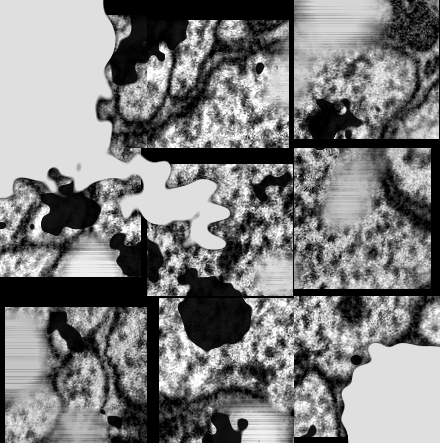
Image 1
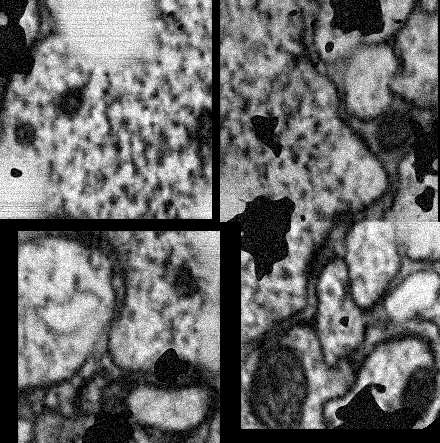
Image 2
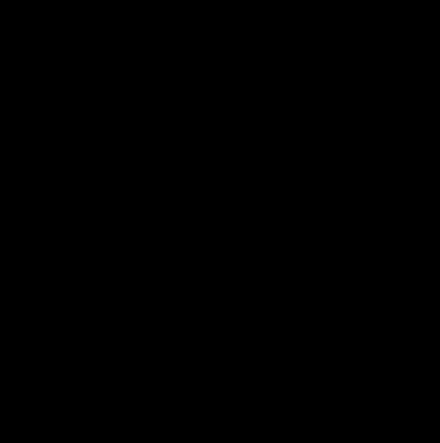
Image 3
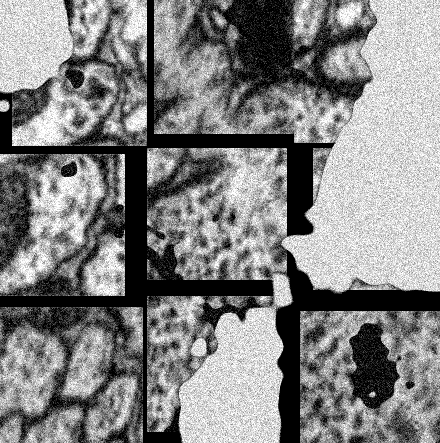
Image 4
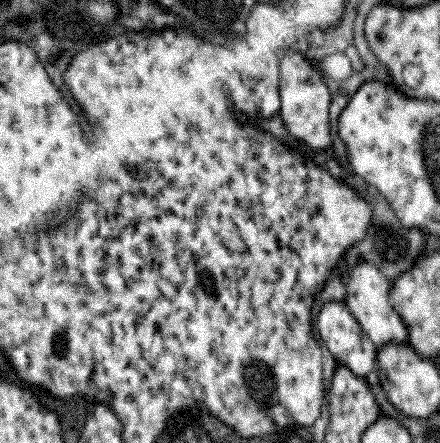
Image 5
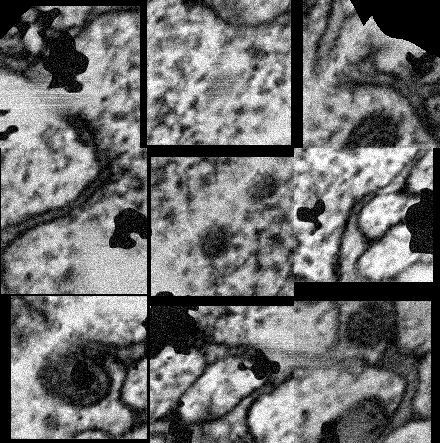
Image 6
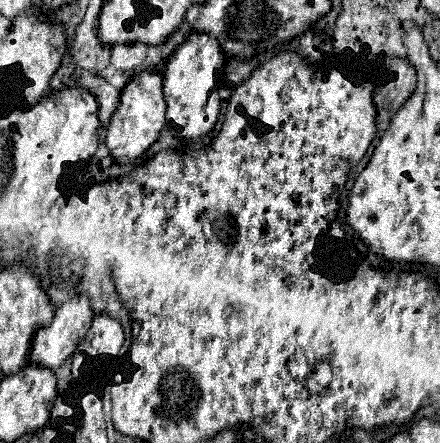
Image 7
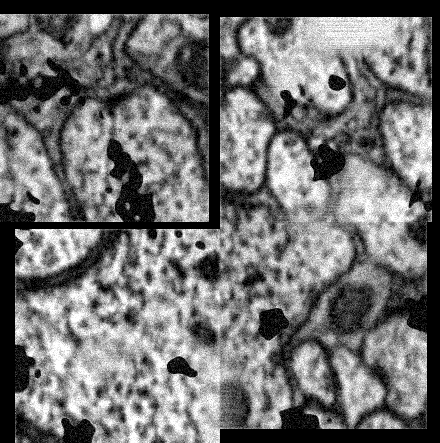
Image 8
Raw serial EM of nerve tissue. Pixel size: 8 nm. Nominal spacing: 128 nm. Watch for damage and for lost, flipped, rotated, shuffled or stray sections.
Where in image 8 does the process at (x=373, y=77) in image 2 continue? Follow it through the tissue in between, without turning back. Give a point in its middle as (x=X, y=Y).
(x=360, y=392)

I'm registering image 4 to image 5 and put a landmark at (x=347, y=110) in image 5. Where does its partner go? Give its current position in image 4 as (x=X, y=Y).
(x=98, y=176)

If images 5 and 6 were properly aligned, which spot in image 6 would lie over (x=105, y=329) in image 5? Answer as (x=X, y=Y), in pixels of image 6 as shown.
(x=199, y=87)

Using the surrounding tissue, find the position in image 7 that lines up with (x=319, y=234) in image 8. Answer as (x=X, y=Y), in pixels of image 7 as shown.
(x=96, y=203)

